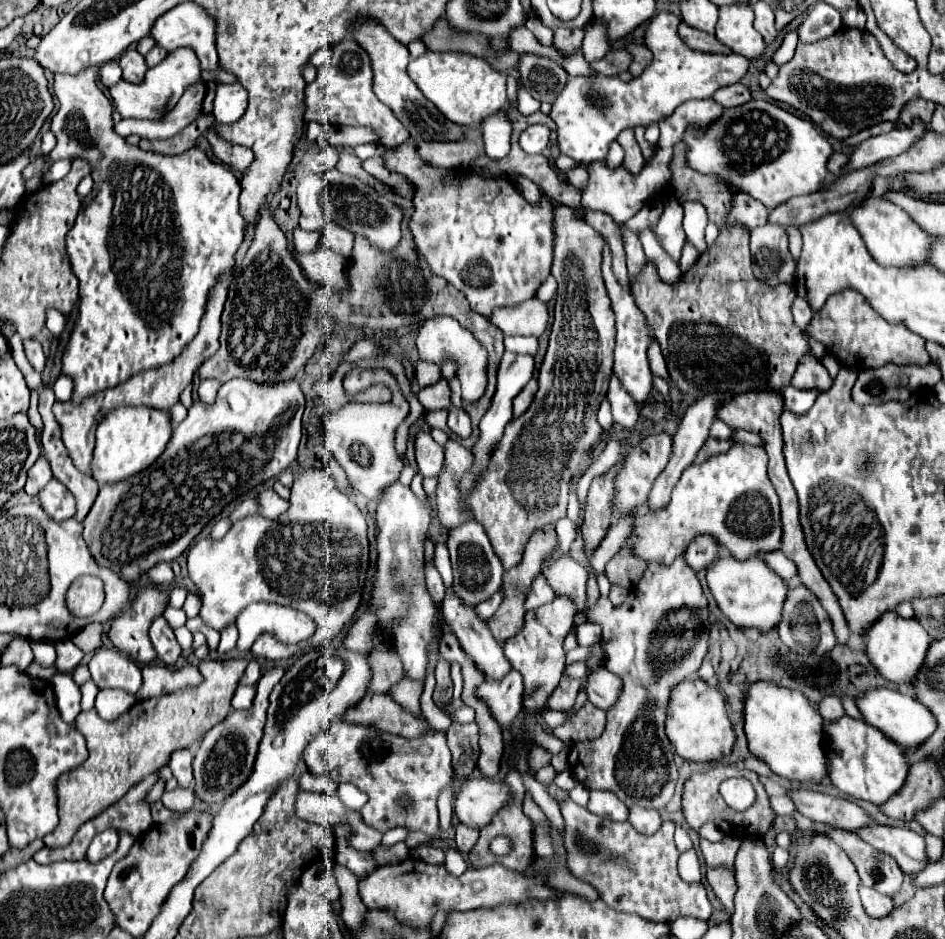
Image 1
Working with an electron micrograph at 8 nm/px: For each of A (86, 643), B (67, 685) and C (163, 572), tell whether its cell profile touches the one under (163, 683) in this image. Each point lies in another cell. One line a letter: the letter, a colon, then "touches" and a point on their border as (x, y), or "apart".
A: apart
B: apart
C: apart

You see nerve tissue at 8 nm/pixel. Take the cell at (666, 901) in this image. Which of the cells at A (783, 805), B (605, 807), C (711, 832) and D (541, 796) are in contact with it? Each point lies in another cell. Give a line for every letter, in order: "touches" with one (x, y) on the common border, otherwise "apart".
A: apart
B: touches (603, 817)
C: apart
D: touches (563, 818)

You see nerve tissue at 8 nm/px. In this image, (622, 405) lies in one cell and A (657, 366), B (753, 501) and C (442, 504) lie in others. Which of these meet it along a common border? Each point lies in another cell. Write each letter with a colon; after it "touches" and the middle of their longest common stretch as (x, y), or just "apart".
A: apart
B: apart
C: touches (608, 386)

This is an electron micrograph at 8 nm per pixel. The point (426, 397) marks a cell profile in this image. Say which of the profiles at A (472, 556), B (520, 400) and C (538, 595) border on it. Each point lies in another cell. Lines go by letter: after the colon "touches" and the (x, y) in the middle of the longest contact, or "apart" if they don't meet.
A: apart
B: apart
C: apart

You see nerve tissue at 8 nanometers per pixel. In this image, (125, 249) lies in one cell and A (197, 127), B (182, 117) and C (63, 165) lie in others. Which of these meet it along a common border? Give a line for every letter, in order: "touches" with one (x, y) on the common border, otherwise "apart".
A: touches (163, 154)
B: touches (116, 133)
C: touches (59, 159)

